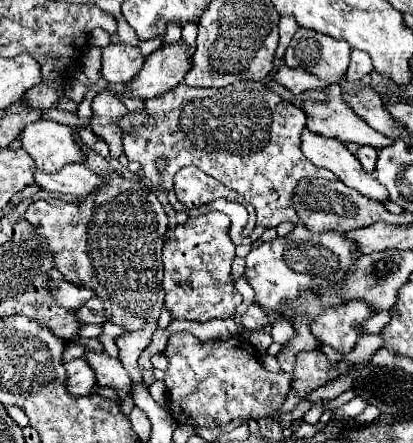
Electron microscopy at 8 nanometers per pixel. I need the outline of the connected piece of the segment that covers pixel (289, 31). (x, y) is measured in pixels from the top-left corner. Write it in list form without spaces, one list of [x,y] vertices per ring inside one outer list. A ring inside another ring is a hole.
[[[281,17],[279,19],[279,47],[277,47],[277,53],[275,53],[279,59],[283,59],[287,45],[289,45],[289,41],[295,35],[297,29],[299,29],[299,25],[297,25],[295,17]]]

